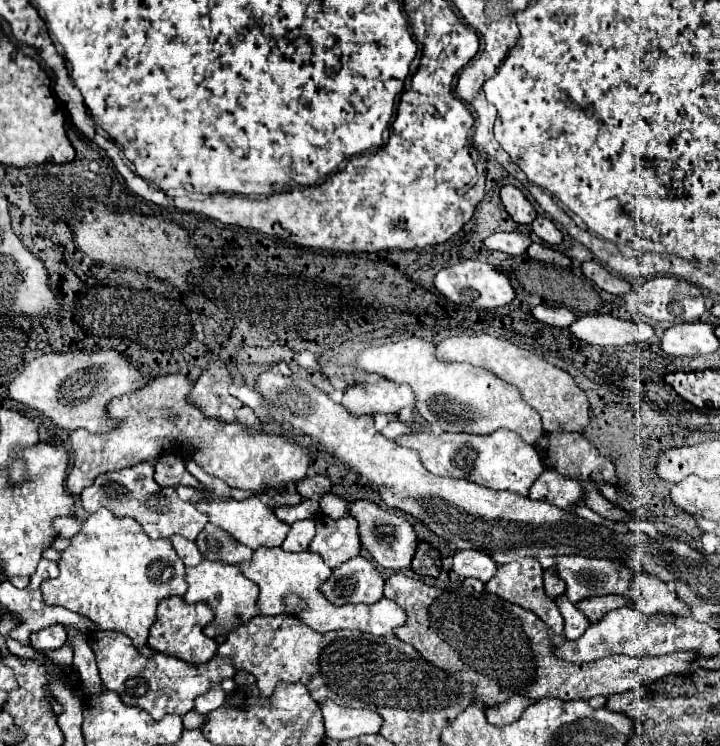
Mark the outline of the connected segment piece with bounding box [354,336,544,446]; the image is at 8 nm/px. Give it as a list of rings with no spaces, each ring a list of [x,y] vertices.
[[[404,338],[394,344],[378,348],[366,348],[354,358],[356,368],[376,372],[392,382],[412,386],[416,394],[418,414],[438,424],[446,432],[468,432],[468,434],[492,434],[500,428],[516,432],[526,444],[536,446],[536,440],[544,434],[540,414],[524,402],[520,390],[504,380],[496,378],[494,372],[460,362],[442,362],[436,358],[436,346],[422,338]]]

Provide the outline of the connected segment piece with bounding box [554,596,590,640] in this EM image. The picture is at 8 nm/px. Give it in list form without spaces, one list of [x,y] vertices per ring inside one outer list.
[[[558,596],[554,602],[556,602],[556,606],[564,618],[564,636],[568,640],[580,638],[582,632],[586,632],[586,628],[590,626],[588,618],[582,612],[578,612],[578,608],[566,596]]]

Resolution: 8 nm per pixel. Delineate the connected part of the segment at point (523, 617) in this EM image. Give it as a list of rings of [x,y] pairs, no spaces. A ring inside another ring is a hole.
[[[392,574],[384,584],[384,598],[394,600],[406,610],[406,624],[396,628],[396,636],[402,642],[412,644],[430,664],[456,674],[462,682],[476,684],[476,698],[484,702],[484,706],[494,706],[508,700],[514,694],[522,694],[530,700],[540,698],[560,698],[560,700],[588,700],[592,696],[612,696],[620,692],[628,692],[638,684],[652,684],[668,674],[690,674],[694,652],[676,652],[668,656],[629,658],[628,656],[608,656],[588,664],[572,664],[560,660],[552,654],[556,638],[550,638],[546,624],[534,614],[516,604],[510,604],[488,592],[470,592],[470,588],[462,586],[458,590],[444,590],[428,586],[420,580],[408,578],[404,574]]]

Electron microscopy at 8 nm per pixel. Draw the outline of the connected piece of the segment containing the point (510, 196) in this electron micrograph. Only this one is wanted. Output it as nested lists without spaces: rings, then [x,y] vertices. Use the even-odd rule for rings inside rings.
[[[502,186],[500,188],[500,200],[510,214],[510,218],[518,224],[530,224],[536,218],[536,208],[530,204],[530,200],[522,194],[520,188],[516,186]]]

